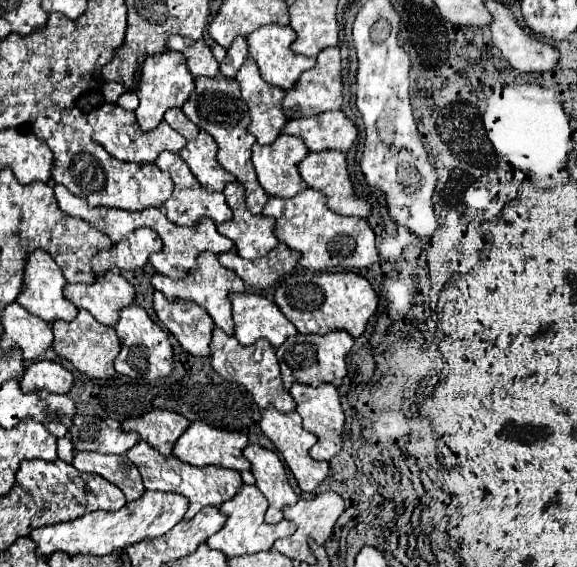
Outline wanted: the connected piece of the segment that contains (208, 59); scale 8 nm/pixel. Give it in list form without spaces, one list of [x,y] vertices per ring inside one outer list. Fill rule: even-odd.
[[[170,35],[170,39],[166,41],[166,47],[168,47],[168,51],[180,51],[188,59],[190,73],[194,77],[218,75],[218,61],[214,59],[214,55],[204,39],[192,41],[182,35]]]

